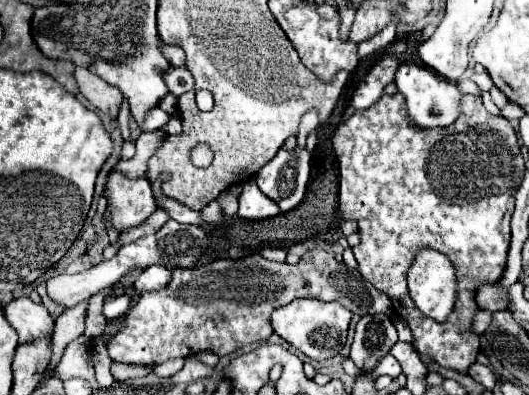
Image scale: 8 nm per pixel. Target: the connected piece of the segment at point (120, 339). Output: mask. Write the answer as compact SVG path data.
M325 249L307 251L297 265L269 261L259 253L247 255L243 259L217 259L197 269L175 269L169 285L161 291L141 293L139 301L125 315L125 329L111 337L107 343L109 357L117 363L131 365L159 365L167 359L189 357L199 351L213 351L223 357L249 343L269 339L273 335L271 313L273 309L291 303L293 299L321 299L321 301L339 301L345 309L357 315L371 313L389 313L391 301L385 293L379 293L369 281L359 277L357 269L349 269L345 263L339 263L333 253Z

